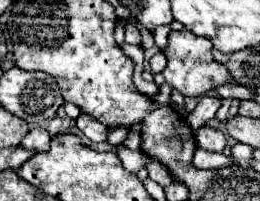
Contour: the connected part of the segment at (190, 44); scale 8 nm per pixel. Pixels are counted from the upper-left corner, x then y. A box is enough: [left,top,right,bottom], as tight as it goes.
[162,29,236,97]

